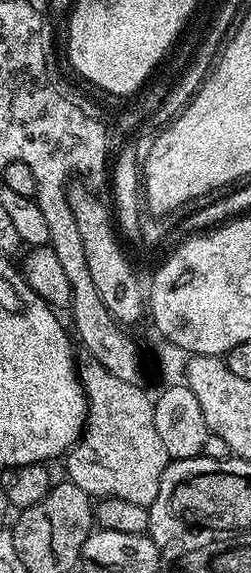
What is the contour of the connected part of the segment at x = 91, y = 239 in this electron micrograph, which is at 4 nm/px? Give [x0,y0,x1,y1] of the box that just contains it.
[66,187,144,326]

